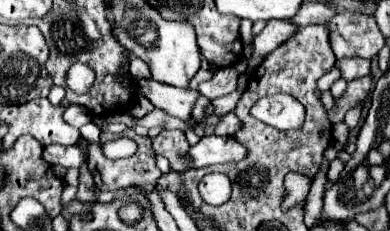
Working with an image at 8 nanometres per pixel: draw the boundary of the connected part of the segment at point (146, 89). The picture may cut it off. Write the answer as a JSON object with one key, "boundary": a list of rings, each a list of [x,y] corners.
{"boundary":[[[140,79],[138,81],[138,91],[140,95],[148,97],[152,101],[152,105],[156,105],[158,109],[166,111],[172,117],[178,117],[182,121],[186,121],[198,101],[198,97],[202,93],[194,91],[194,89],[178,89],[174,85],[164,85],[158,81],[146,81]]]}

